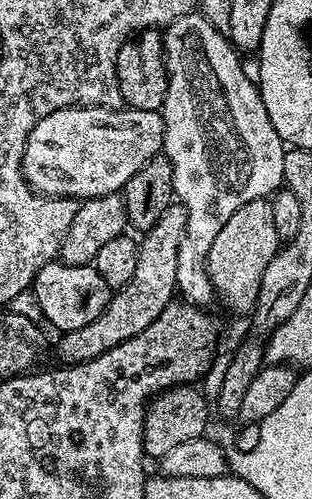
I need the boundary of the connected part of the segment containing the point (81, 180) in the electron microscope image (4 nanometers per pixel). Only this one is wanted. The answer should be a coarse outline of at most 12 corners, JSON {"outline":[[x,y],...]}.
{"outline":[[74,106],[36,122],[44,196],[120,194],[163,151],[160,110]]}

